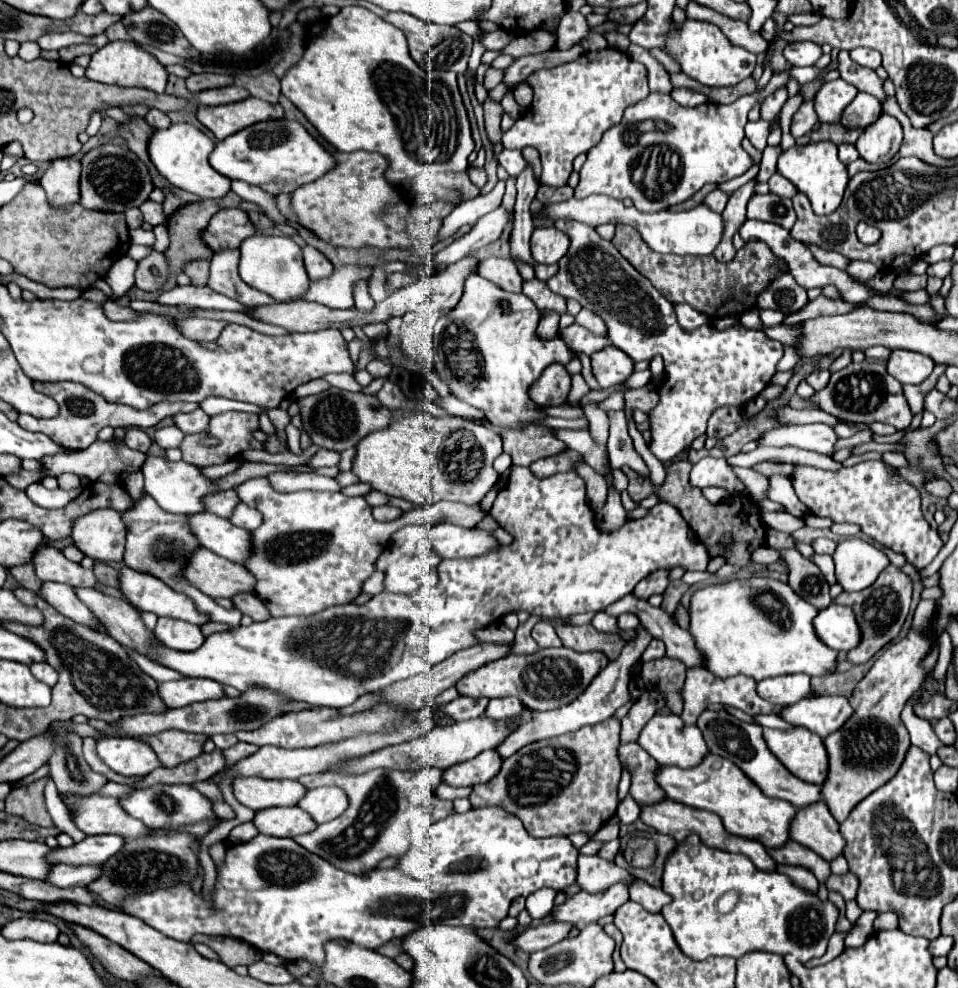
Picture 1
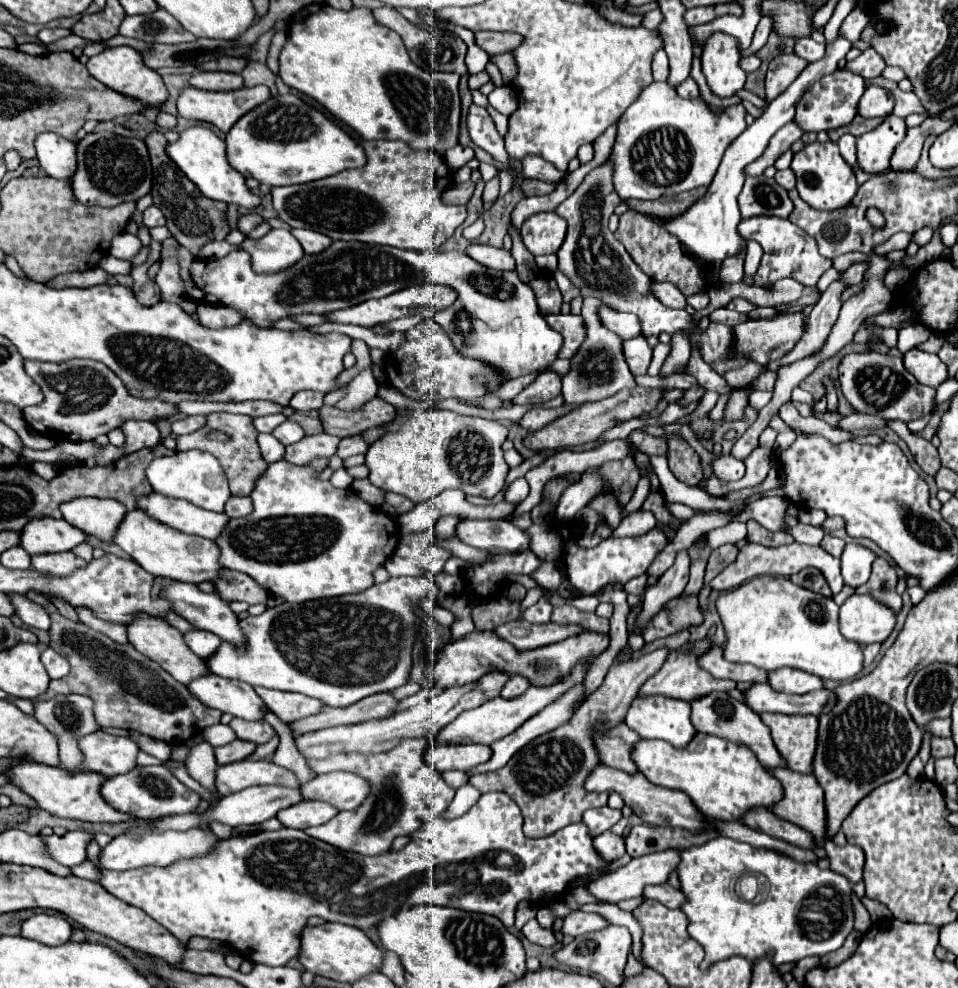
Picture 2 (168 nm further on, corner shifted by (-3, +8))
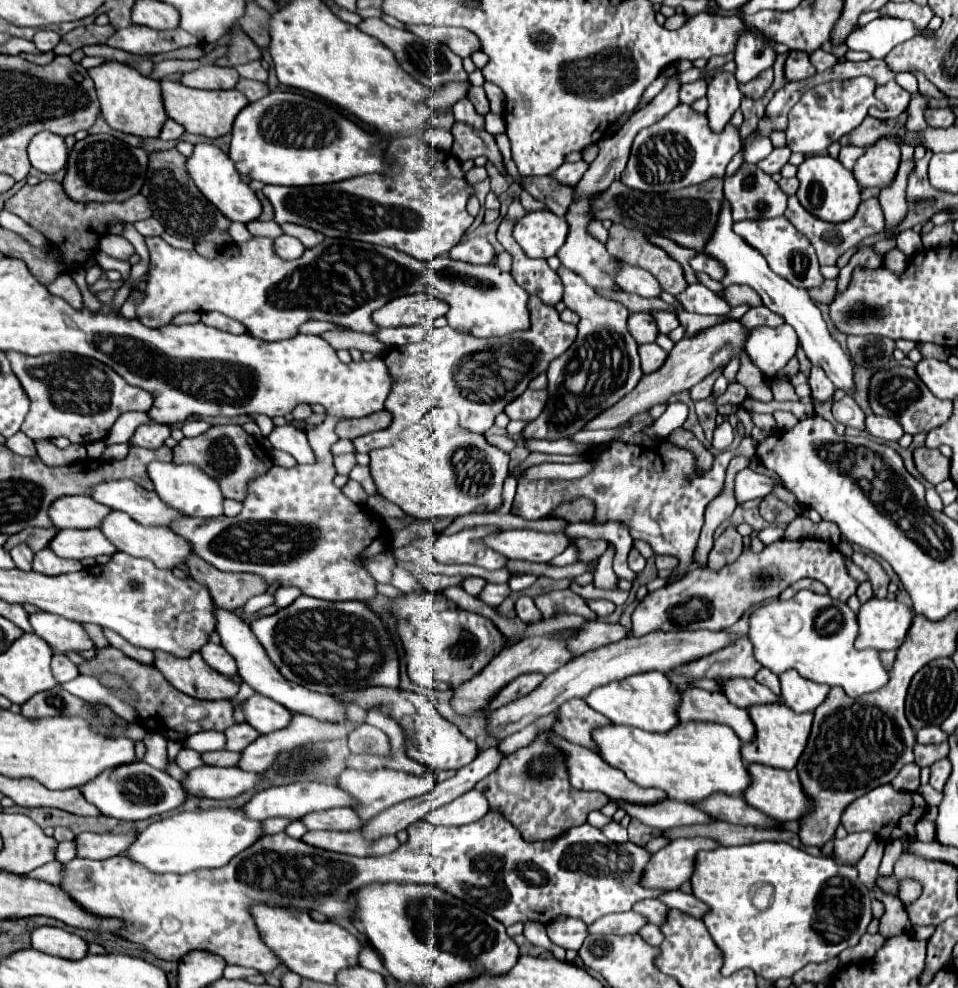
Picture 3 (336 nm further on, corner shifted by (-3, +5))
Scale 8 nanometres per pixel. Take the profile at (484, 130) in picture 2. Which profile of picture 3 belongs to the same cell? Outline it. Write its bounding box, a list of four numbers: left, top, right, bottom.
[452,99,484,129]

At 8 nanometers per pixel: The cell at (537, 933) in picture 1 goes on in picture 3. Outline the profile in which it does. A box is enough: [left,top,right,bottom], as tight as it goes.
[588,911,648,935]

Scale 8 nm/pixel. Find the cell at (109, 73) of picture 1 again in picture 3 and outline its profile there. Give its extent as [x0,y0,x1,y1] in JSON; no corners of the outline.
[88,61,168,137]

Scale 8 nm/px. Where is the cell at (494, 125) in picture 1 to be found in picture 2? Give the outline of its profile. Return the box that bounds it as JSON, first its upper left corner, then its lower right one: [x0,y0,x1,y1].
[482,176,500,202]

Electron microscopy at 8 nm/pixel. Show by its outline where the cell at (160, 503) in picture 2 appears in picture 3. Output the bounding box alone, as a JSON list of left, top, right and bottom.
[90,479,182,527]

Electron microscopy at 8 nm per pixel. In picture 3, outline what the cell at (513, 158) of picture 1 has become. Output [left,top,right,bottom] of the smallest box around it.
[552,161,590,185]

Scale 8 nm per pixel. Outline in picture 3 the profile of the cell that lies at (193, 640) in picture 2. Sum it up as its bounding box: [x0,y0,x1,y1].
[200,643,238,677]

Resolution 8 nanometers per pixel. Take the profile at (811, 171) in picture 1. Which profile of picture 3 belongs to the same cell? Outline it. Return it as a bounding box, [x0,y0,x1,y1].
[796,155,860,223]

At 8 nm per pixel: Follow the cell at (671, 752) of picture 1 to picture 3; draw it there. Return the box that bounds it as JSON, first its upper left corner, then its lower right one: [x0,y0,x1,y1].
[584,671,680,733]

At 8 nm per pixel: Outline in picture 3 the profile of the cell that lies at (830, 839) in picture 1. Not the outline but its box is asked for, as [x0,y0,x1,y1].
[744,765,810,821]

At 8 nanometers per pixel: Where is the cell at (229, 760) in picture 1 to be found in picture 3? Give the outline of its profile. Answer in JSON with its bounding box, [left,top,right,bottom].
[202,751,240,767]

